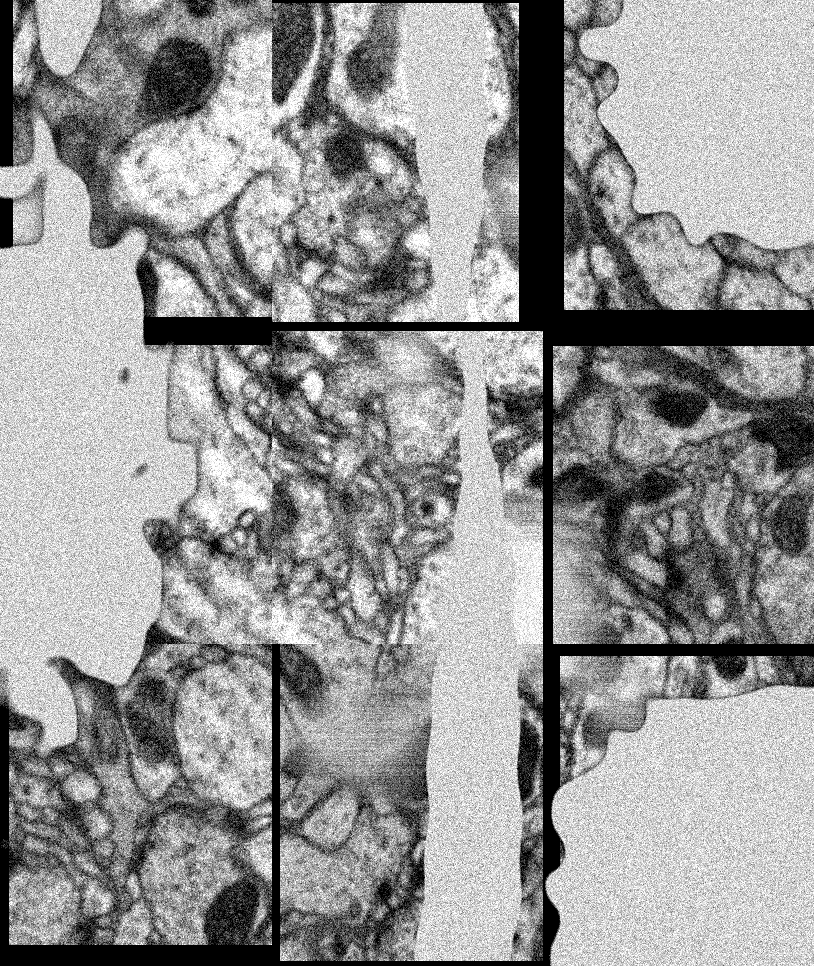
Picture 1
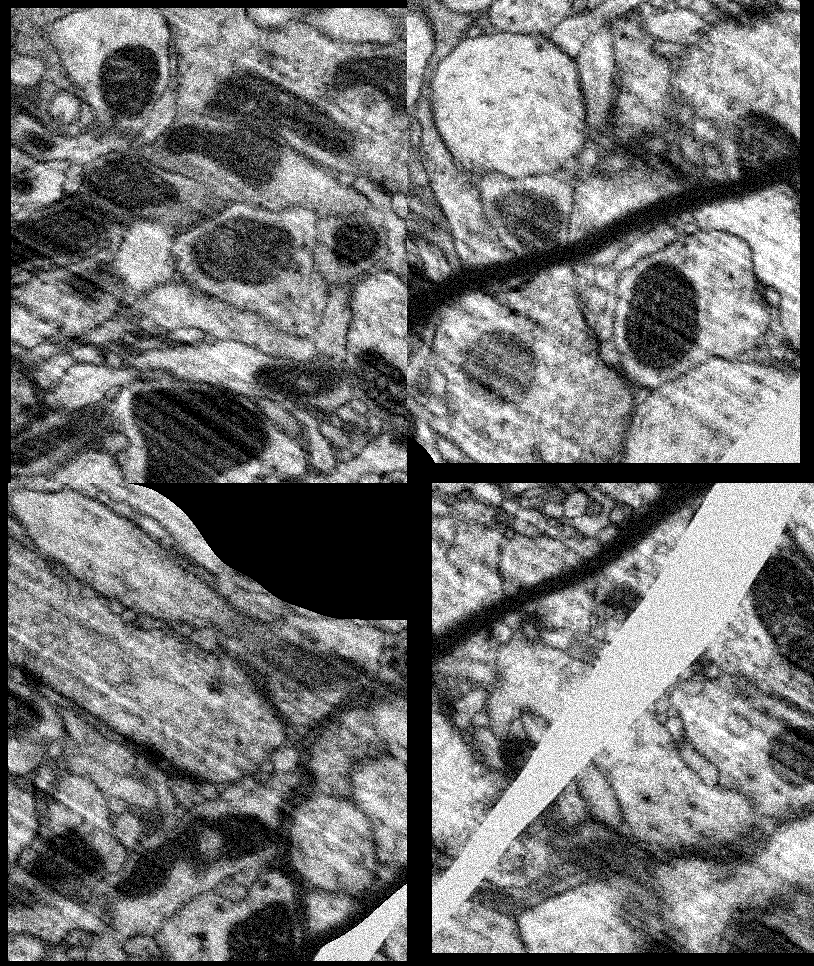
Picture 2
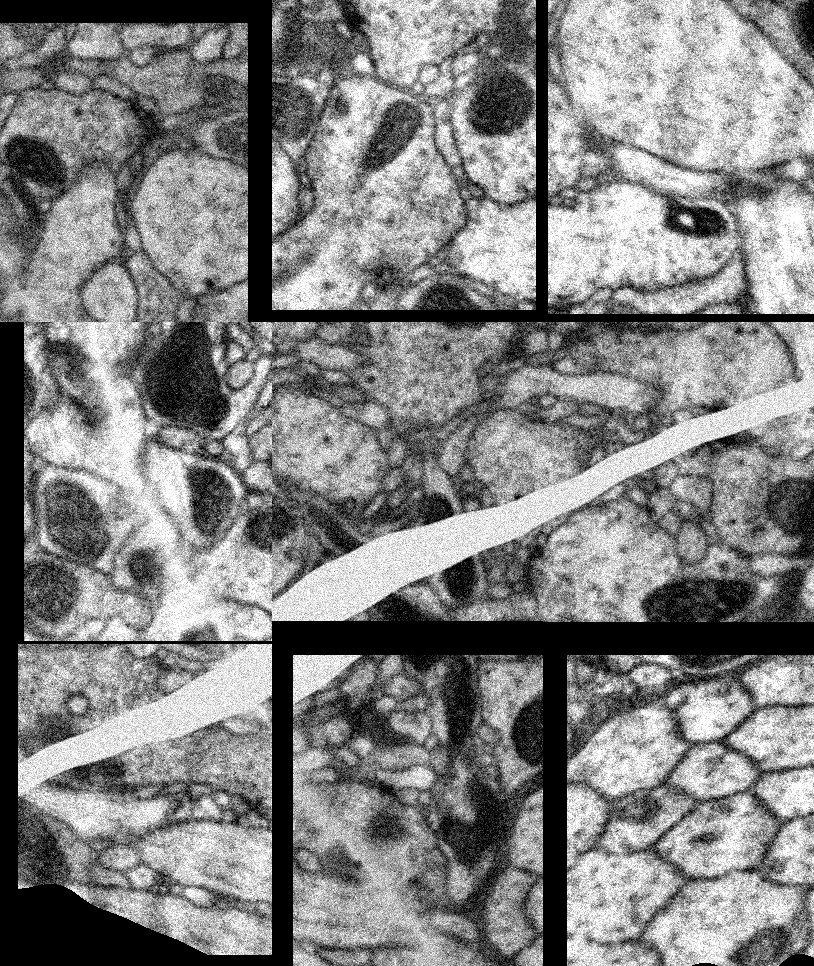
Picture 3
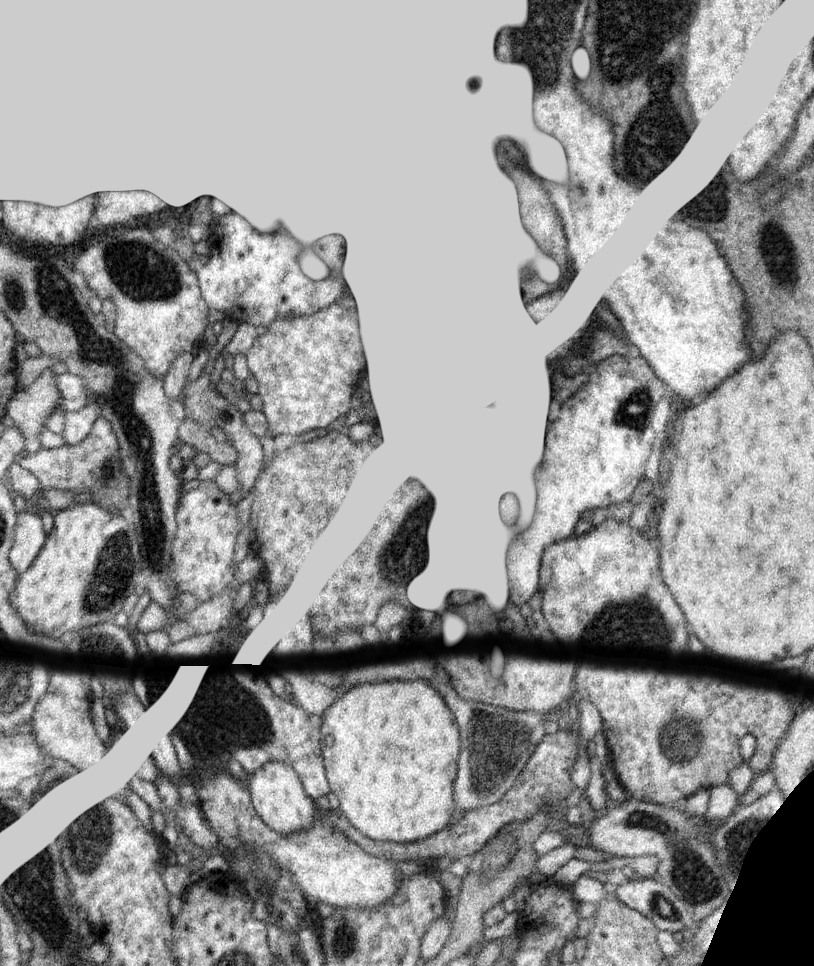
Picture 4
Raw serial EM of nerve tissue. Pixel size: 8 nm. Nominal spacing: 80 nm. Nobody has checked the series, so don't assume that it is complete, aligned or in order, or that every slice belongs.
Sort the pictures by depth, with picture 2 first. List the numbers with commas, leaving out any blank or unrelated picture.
2, 4, 3, 1

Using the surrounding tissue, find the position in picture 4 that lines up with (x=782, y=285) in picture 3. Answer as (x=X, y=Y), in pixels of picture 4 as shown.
(x=636, y=292)

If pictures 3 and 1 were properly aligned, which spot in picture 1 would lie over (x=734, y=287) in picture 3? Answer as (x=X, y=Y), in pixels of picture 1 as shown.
(x=192, y=254)

